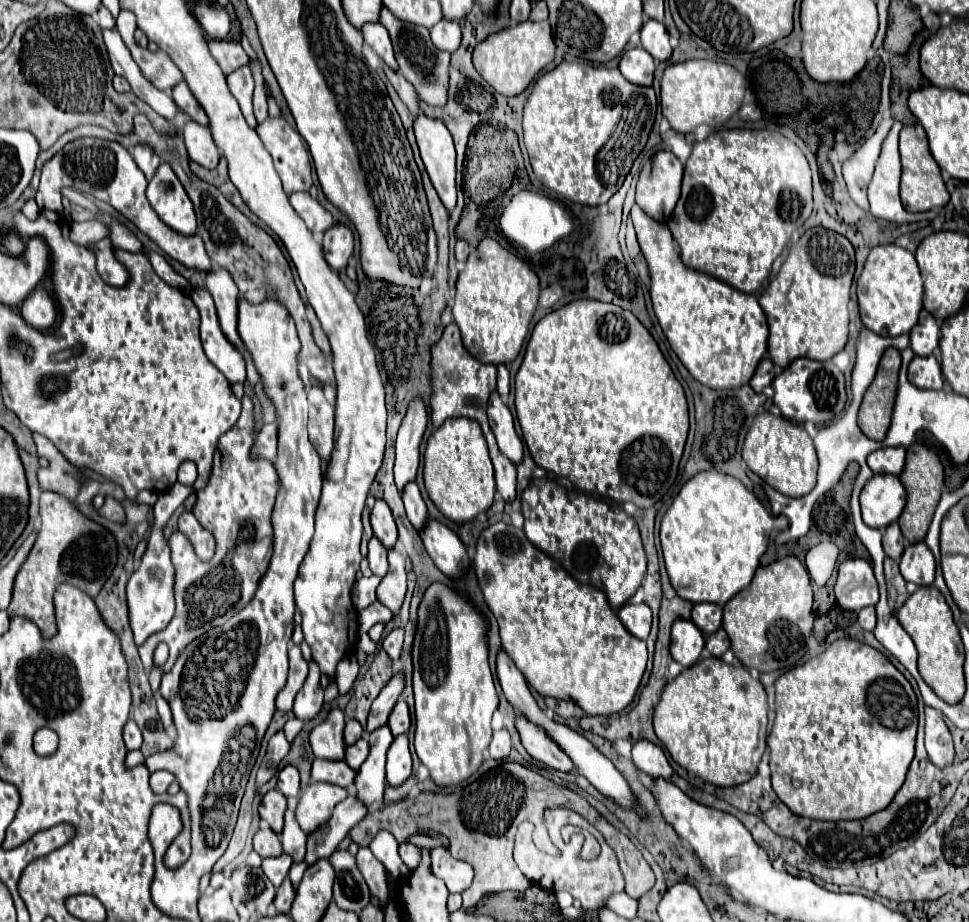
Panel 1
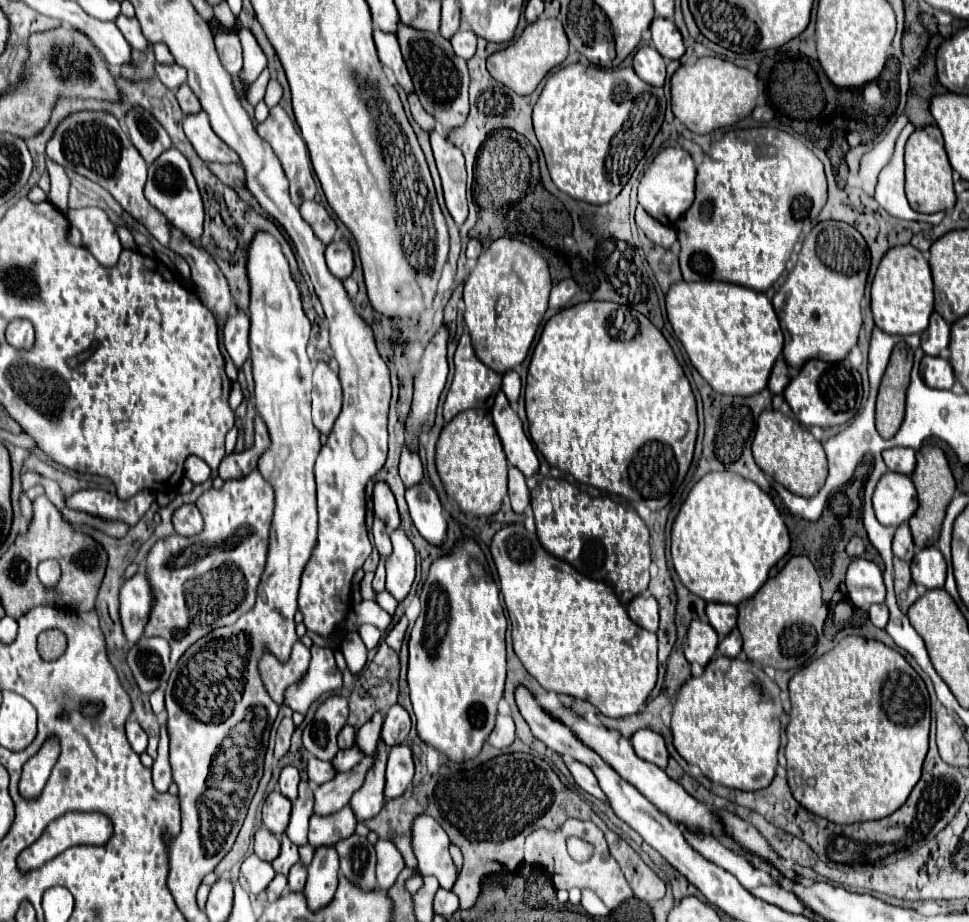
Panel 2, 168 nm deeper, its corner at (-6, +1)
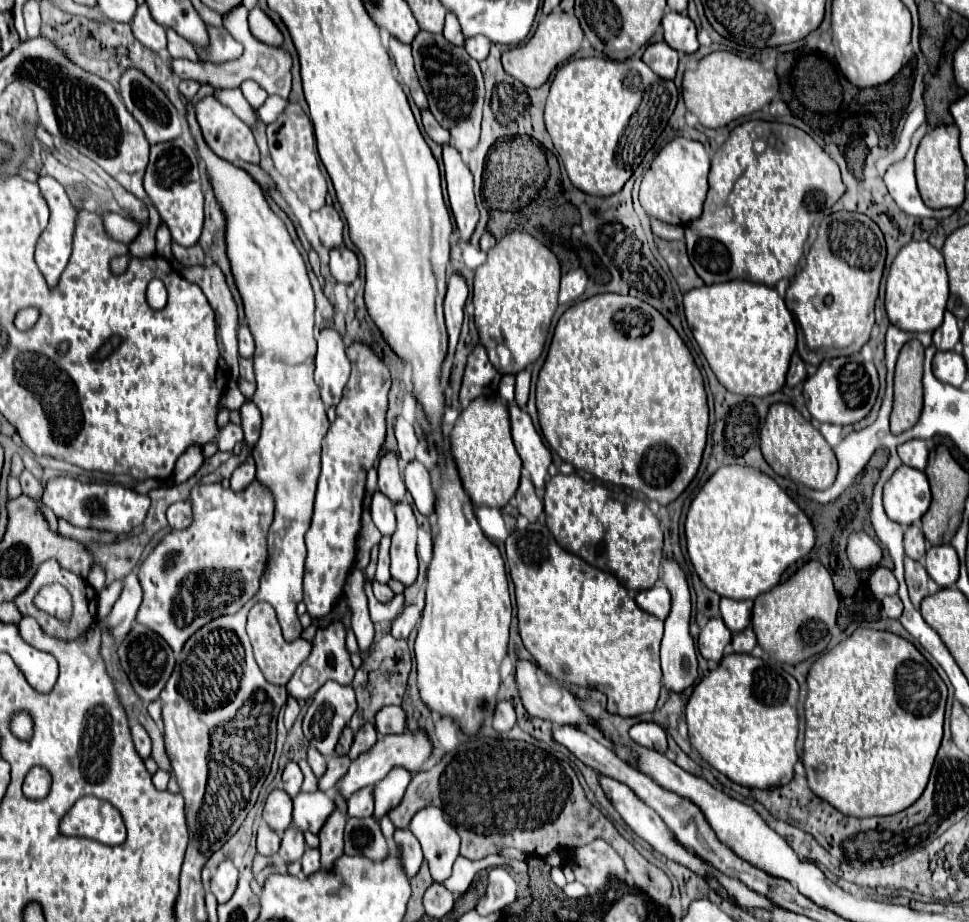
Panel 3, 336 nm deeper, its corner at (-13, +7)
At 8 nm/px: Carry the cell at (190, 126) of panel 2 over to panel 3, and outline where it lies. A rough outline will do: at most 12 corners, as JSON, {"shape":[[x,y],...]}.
{"shape":[[214,95],[196,105],[204,141],[230,163],[260,163],[252,129]]}

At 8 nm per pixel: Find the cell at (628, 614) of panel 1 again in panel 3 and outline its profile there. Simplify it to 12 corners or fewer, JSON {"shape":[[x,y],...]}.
{"shape":[[662,585],[636,595],[644,611],[666,619],[670,593]]}

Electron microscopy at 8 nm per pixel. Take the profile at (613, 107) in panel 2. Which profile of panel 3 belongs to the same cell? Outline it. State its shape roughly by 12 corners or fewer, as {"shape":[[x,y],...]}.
{"shape":[[574,59],[544,119],[570,181],[618,193],[678,101],[642,59]]}

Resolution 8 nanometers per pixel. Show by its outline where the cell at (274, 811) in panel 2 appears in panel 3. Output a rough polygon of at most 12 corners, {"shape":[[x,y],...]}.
{"shape":[[282,789],[268,795],[264,821],[276,833],[292,823],[292,799]]}

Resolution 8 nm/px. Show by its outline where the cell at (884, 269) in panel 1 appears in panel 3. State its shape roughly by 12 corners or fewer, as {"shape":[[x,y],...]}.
{"shape":[[912,241],[886,281],[886,313],[904,331],[944,319],[942,253]]}

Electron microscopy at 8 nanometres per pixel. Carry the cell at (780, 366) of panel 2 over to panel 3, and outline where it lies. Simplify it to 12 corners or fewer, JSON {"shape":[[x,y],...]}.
{"shape":[[794,353],[788,385],[796,387],[806,379],[806,363]]}

